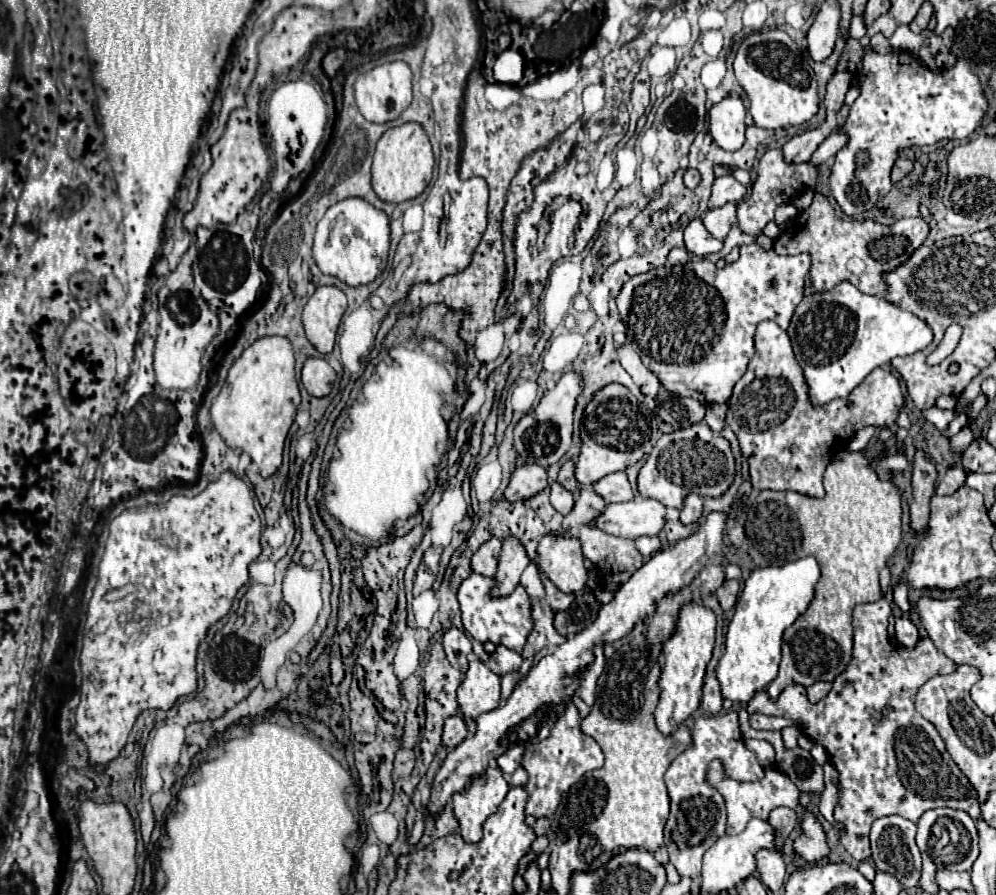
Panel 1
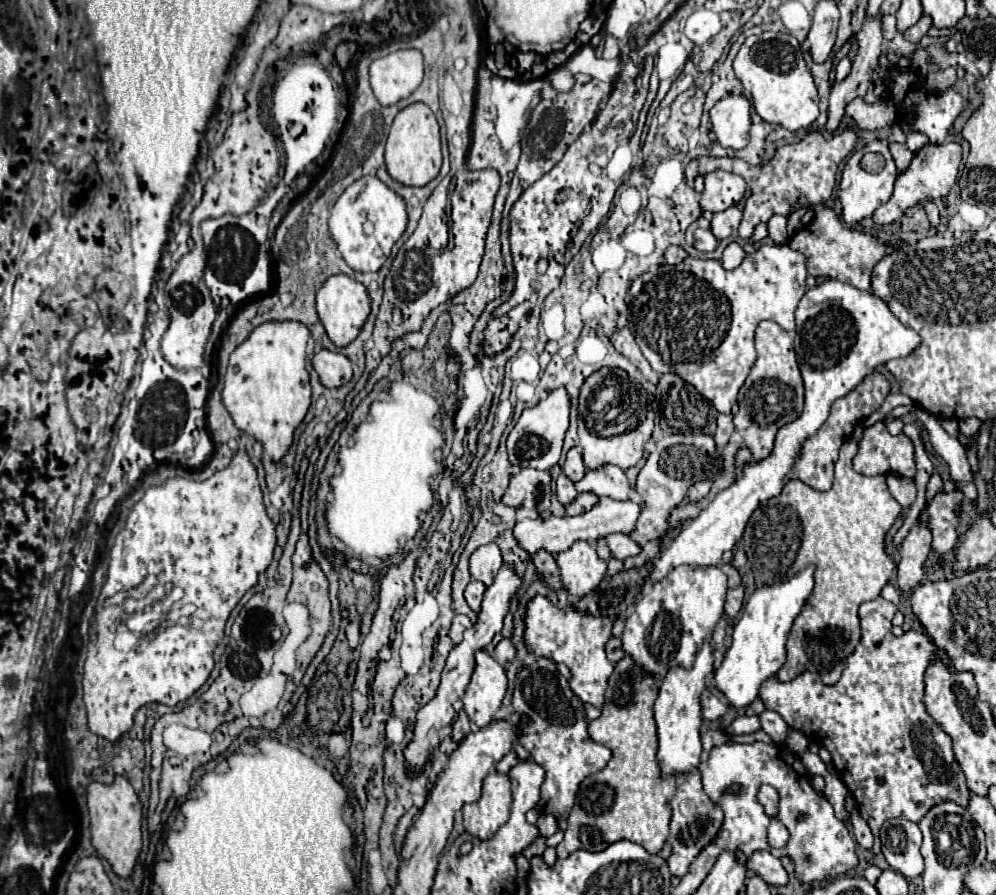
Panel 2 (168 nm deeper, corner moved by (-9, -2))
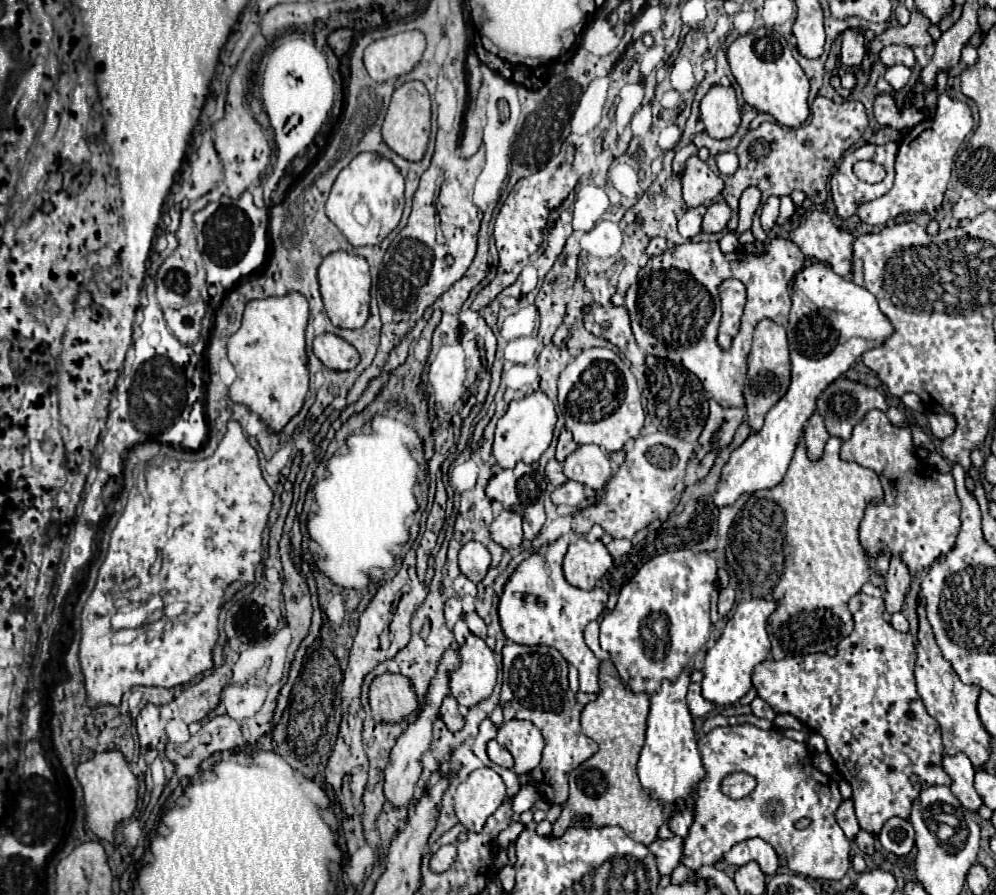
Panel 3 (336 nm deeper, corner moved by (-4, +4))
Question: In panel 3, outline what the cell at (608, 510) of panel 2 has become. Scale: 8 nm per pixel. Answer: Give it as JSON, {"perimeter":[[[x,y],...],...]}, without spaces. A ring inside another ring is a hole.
{"perimeter":[[[503,510],[499,516],[489,526],[489,534],[493,542],[497,542],[503,548],[517,548],[523,540],[523,530],[521,530],[521,516],[515,512]]]}

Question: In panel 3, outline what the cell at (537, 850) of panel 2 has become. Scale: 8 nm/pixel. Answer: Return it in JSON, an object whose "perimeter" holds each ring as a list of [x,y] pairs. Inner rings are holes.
{"perimeter":[[[513,822],[513,824],[509,824],[499,836],[497,836],[497,842],[499,842],[499,846],[503,846],[503,848],[507,848],[507,844],[509,842],[513,842],[513,840],[517,840],[517,836],[521,834],[521,830],[523,830],[525,826],[523,824],[519,824],[519,822]]]}

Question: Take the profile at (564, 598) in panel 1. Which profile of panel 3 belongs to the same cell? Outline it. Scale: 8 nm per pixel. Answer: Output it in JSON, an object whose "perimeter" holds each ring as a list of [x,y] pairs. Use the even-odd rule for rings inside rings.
{"perimeter":[[[517,464],[513,470],[499,470],[487,484],[487,498],[497,500],[503,504],[503,508],[517,512],[523,518],[523,536],[527,540],[533,540],[537,532],[541,530],[545,522],[545,510],[543,510],[543,500],[545,500],[545,478],[537,472],[535,466],[529,464]]]}

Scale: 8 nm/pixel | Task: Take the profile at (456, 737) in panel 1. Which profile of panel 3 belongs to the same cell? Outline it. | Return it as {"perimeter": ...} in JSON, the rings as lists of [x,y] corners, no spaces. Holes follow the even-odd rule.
{"perimeter":[[[447,696],[447,698],[443,700],[441,710],[439,710],[439,716],[441,716],[441,720],[445,722],[445,726],[447,726],[451,732],[461,730],[463,724],[465,724],[463,716],[461,716],[459,710],[457,710],[457,700],[453,700],[453,696]]]}

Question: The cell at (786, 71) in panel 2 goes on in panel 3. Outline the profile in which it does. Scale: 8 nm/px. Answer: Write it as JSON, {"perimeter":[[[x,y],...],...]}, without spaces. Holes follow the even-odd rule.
{"perimeter":[[[759,28],[739,36],[727,50],[731,74],[735,76],[747,104],[771,114],[779,124],[797,128],[809,116],[809,80],[791,54],[787,40],[773,28]]]}

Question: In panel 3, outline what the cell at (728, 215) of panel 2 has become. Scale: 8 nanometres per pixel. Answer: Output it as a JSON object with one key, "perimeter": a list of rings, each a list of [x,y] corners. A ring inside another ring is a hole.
{"perimeter":[[[717,200],[711,206],[707,206],[701,230],[703,232],[721,232],[727,228],[727,222],[729,222],[729,206],[723,200]]]}

